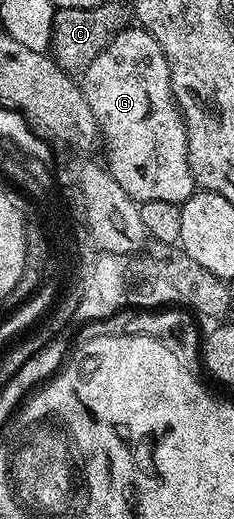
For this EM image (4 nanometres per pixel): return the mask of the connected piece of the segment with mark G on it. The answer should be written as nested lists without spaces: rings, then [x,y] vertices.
[[[128,25],[119,31],[111,44],[82,72],[81,86],[89,101],[89,109],[93,109],[93,117],[99,122],[102,142],[107,142],[106,166],[125,193],[134,199],[139,191],[151,191],[151,195],[143,195],[139,203],[163,201],[163,195],[171,195],[171,183],[179,179],[179,191],[187,187],[187,191],[195,194],[197,184],[191,176],[187,156],[187,127],[175,103],[167,58],[163,55],[163,46],[146,29]]]

